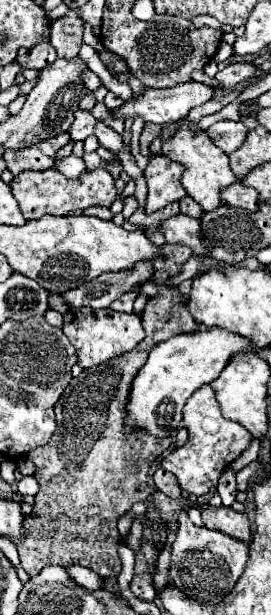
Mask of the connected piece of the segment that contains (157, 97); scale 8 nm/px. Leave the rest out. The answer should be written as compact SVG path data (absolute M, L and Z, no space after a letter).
M197 81L181 83L169 89L147 89L143 95L133 97L121 109L113 111L113 117L143 117L151 123L169 123L179 121L189 115L197 105L207 103L213 97L215 89Z

